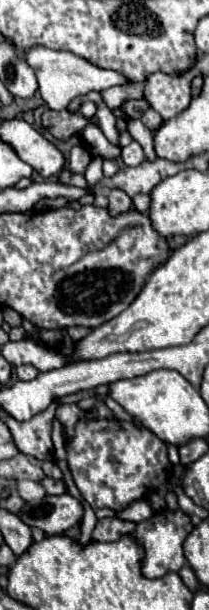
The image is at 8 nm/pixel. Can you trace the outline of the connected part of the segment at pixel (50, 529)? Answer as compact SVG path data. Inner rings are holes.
M63 493L47 495L41 501L27 503L17 515L23 523L41 529L45 535L61 535L81 521L83 507L75 497Z

